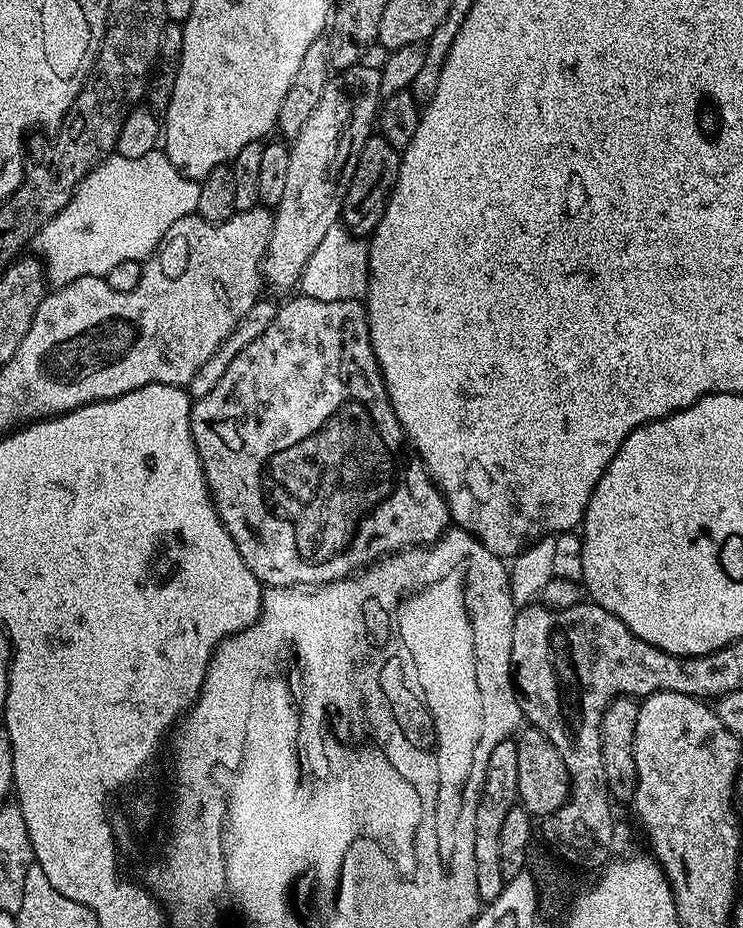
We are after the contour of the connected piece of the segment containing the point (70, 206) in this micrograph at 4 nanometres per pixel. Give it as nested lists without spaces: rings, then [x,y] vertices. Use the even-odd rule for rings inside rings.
[[[163,150],[138,158],[107,156],[87,172],[70,202],[32,240],[35,255],[46,265],[47,283],[58,289],[83,276],[107,277],[118,262],[147,260],[174,222],[195,213],[199,193],[199,183],[182,175]]]

